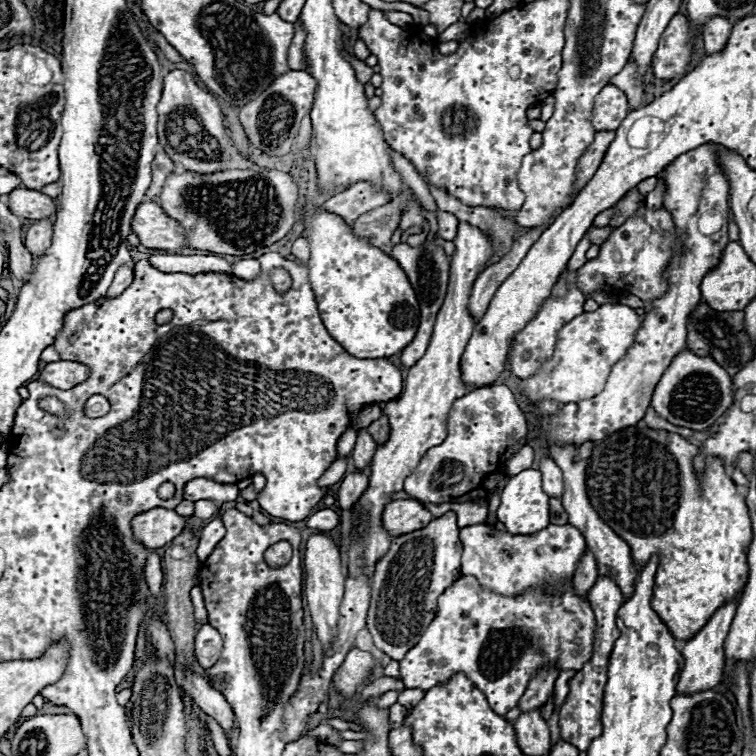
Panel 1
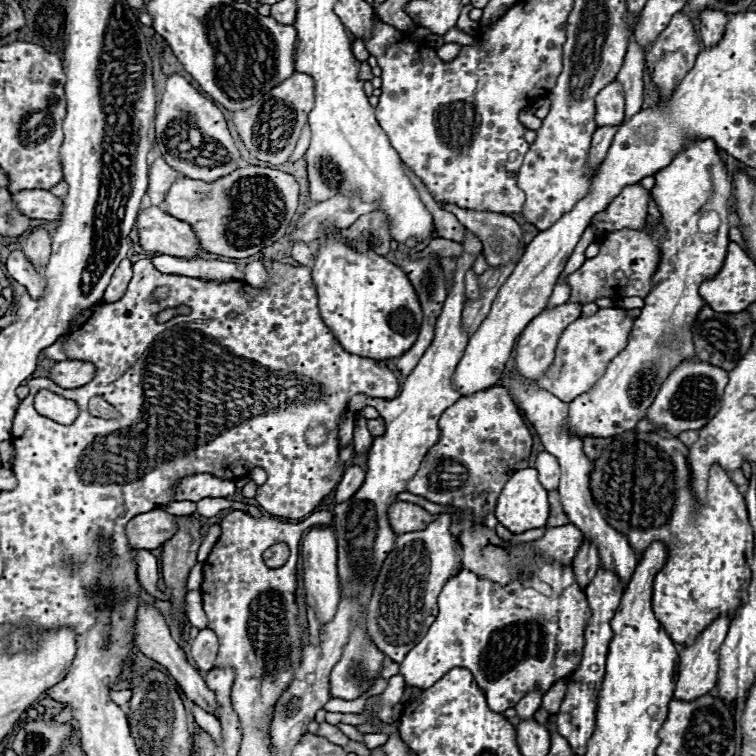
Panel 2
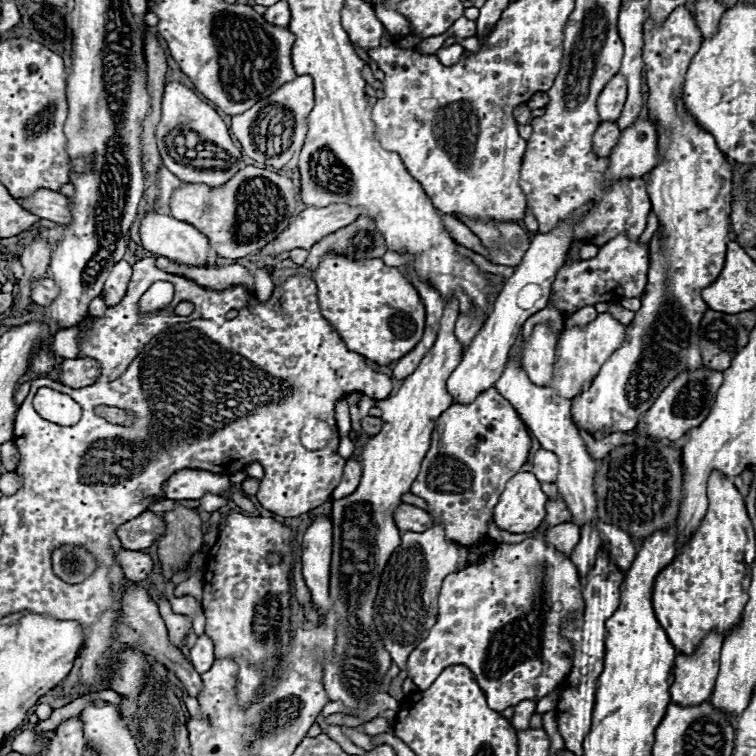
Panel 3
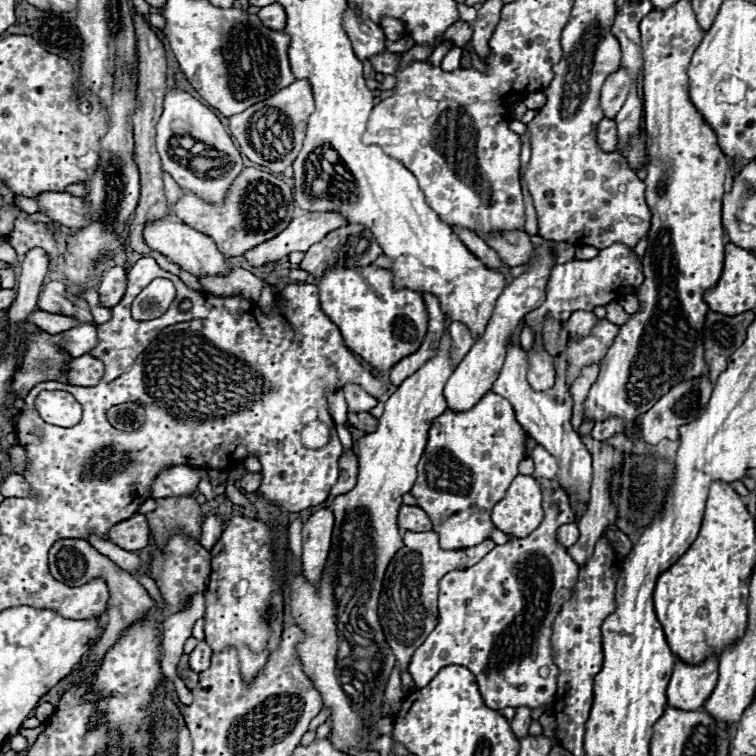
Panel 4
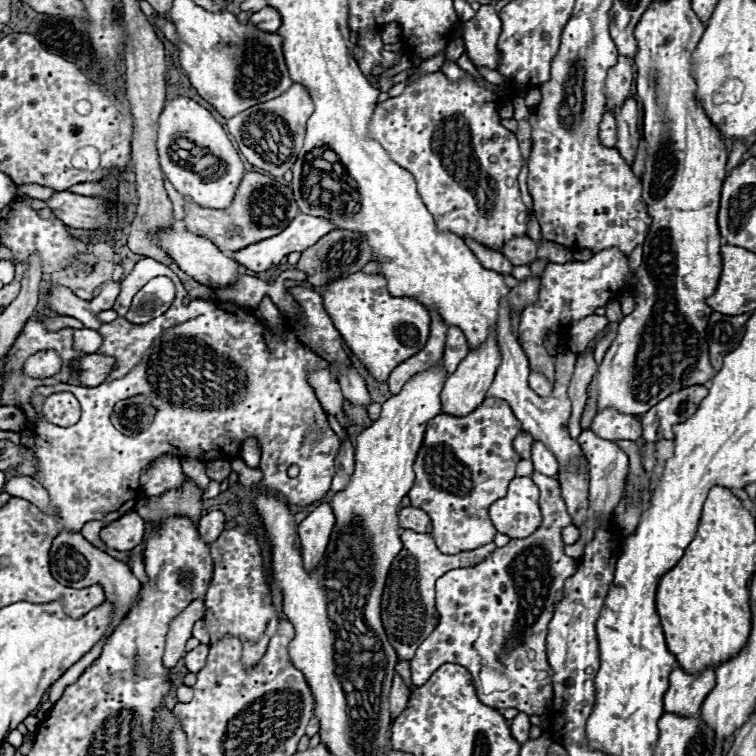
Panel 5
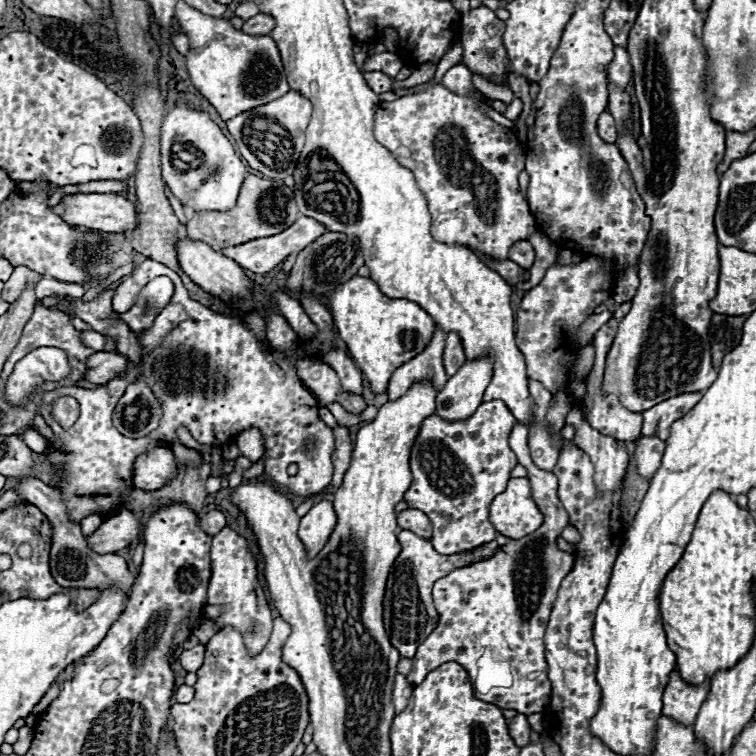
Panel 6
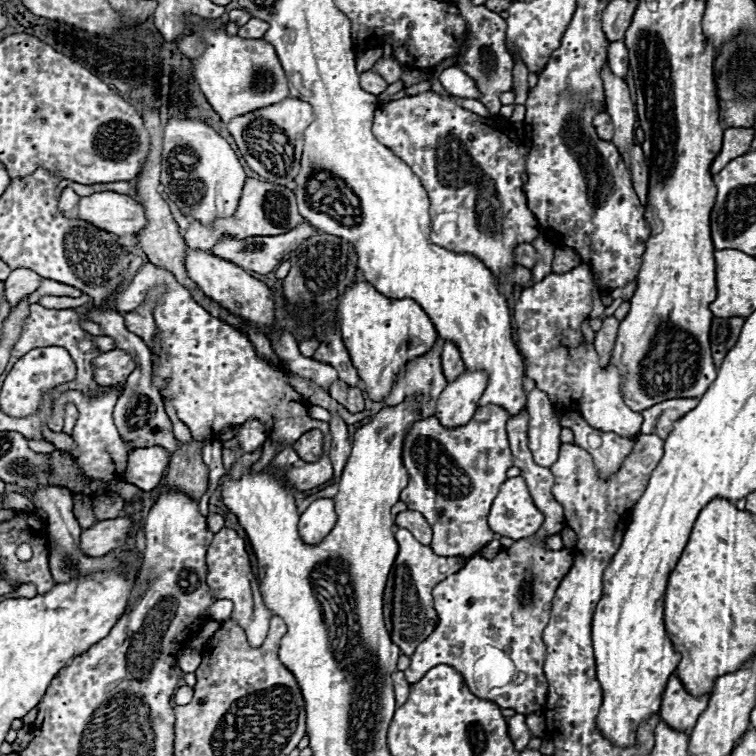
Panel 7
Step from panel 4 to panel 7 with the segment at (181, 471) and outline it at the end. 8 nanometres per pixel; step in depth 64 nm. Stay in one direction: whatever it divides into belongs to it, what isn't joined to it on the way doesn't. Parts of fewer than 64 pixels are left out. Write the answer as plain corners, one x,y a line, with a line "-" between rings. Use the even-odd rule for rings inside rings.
162,446
138,448
128,456
128,470
124,472
124,480
138,486
140,490
154,490
166,474
170,464
170,454

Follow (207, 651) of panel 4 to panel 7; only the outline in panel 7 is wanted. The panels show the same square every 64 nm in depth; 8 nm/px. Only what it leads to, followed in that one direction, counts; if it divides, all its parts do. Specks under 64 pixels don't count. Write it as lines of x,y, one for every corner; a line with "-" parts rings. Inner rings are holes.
186,648
186,650
182,650
180,656
178,656
178,666
180,666
184,672
196,672
196,668
200,666
200,662
202,662
200,650
190,650
190,648

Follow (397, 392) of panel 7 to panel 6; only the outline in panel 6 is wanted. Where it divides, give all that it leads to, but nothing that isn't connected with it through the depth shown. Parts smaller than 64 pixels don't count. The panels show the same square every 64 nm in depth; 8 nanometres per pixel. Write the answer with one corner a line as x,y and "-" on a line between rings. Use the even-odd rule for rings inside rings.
436,326
434,336
432,336
430,344
424,348
424,352
420,352
418,356
414,356
412,360
408,360
406,364
402,364
400,368
394,370
394,374
388,382
390,400
400,398
400,394
404,394
404,390
408,390
408,386
412,386
412,382
432,380
438,390
444,386
444,382
448,380
444,366
442,366
444,340
446,340
446,332
440,326

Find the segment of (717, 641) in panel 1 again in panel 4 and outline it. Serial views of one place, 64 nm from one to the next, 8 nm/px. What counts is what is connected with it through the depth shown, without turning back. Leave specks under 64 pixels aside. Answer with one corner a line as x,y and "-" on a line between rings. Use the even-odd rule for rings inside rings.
712,654
700,664
676,662
668,684
668,706
680,710
698,710
710,698
718,680
718,656

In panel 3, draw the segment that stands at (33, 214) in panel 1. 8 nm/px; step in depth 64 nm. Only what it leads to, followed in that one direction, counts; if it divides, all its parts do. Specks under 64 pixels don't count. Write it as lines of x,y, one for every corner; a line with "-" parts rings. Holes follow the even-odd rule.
40,188
34,194
22,198
22,208
38,218
52,220
56,224
68,222
68,198
46,188

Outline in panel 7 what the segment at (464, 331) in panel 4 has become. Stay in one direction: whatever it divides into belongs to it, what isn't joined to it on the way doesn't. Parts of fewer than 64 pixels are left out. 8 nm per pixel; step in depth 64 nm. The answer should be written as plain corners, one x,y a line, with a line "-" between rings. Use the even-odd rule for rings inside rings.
446,342
444,350
442,350
442,370
448,382
452,382
452,378
458,378
464,372
464,362
460,356
460,350
454,342

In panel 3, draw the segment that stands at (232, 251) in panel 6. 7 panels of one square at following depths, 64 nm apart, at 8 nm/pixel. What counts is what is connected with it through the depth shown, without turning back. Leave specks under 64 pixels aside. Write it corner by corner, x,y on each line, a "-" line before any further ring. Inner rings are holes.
330,204
324,208
308,206
302,210
296,220
276,238
272,244
268,244
264,250
260,250
262,256
270,254
282,254
286,250
294,248
306,248
310,250
316,242
320,242
322,236
328,236
348,224
352,224
360,216
360,206
348,206
348,204

